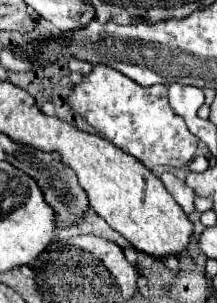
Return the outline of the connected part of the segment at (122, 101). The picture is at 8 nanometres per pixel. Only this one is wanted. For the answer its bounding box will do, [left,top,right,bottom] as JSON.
[69,65,199,169]

